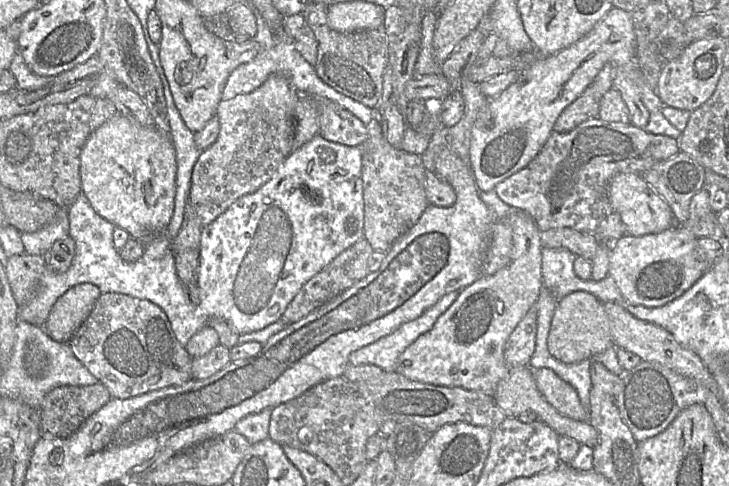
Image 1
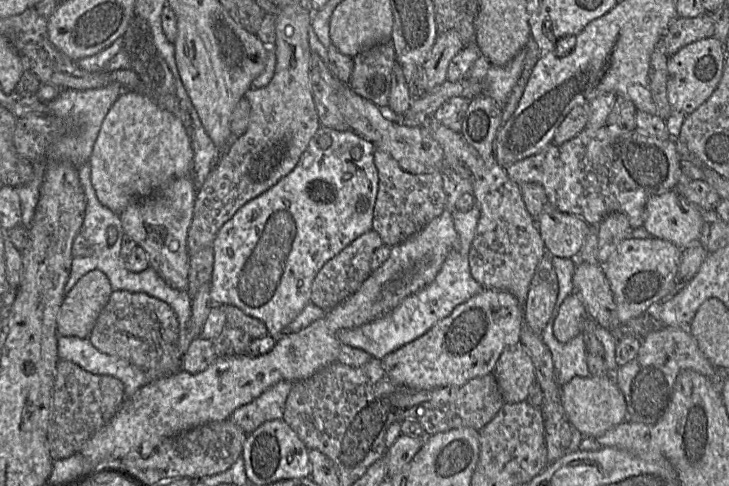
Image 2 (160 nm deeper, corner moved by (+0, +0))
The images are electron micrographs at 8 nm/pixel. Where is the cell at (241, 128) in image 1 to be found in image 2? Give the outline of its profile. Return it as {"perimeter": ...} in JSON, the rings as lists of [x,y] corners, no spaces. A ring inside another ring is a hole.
{"perimeter":[[[293,3],[275,15],[274,75],[267,86],[251,88],[245,93],[244,98],[250,104],[247,130],[235,139],[226,154],[220,156],[197,191],[193,217],[187,234],[188,254],[195,254],[206,247],[212,247],[220,228],[238,209],[289,174],[299,162],[311,138],[321,127],[310,87],[311,50],[308,32],[313,13],[307,7]]]}

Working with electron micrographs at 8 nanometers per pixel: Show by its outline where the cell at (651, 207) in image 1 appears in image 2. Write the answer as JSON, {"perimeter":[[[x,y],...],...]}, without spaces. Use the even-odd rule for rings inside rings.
{"perimeter":[[[672,190],[650,197],[643,227],[651,237],[667,240],[683,249],[699,241],[703,219],[699,206]]]}

